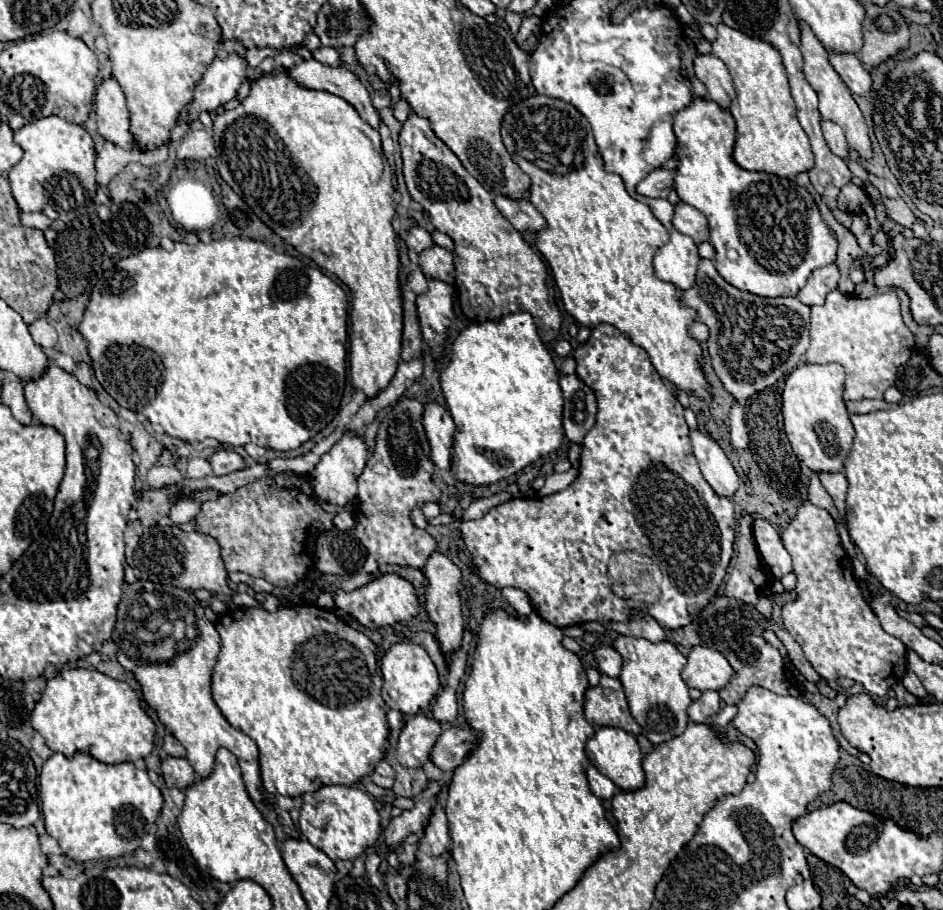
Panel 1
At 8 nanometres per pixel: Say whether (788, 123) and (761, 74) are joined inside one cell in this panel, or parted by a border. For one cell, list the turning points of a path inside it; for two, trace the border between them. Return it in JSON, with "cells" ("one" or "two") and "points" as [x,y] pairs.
{"cells":"one","points":[[776,99]]}

